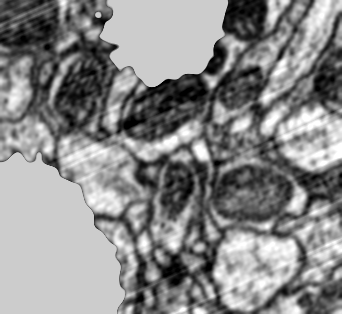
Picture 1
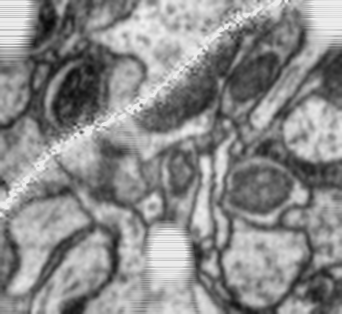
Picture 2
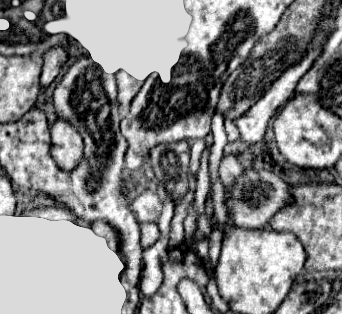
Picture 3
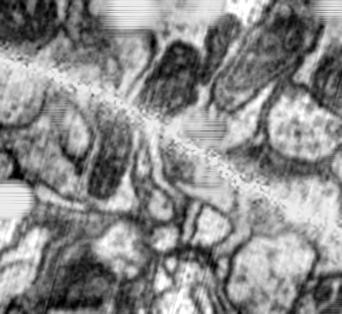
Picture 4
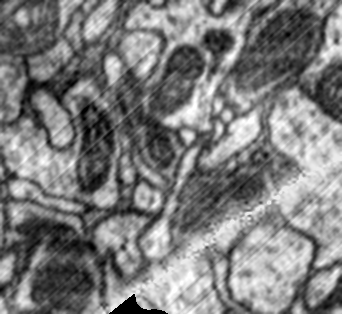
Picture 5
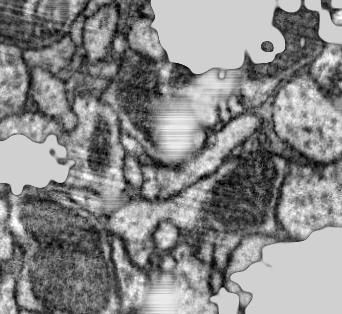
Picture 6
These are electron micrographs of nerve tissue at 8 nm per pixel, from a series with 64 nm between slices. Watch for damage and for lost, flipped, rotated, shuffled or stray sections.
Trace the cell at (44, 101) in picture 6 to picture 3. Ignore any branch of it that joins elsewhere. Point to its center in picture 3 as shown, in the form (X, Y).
(68, 147)

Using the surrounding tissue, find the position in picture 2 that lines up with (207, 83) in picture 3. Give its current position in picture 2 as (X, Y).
(214, 77)

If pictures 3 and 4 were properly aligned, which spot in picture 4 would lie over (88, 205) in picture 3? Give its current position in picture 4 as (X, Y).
(97, 208)

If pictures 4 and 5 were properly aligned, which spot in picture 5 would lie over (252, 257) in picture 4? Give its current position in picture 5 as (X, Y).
(249, 249)

